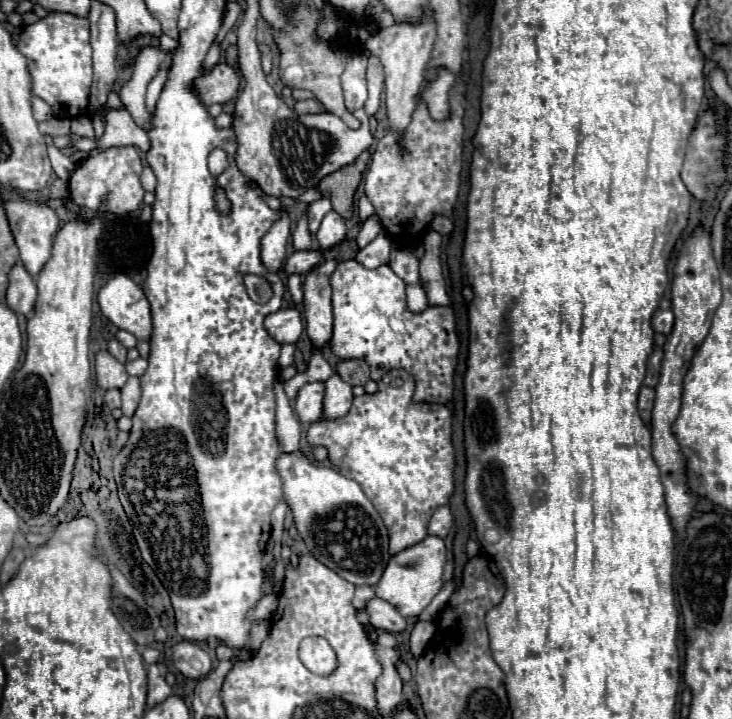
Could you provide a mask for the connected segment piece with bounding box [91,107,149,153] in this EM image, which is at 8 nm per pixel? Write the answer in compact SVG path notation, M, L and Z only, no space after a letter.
M109 109L105 115L105 133L99 139L97 149L91 153L109 149L109 147L121 147L121 145L135 145L141 151L149 149L149 137L145 131L133 121L127 109Z

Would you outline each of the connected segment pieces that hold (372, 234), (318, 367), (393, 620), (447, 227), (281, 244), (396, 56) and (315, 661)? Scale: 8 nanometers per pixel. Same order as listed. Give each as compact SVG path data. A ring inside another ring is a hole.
M375 213L375 215L371 215L371 217L363 223L363 227L361 227L359 235L357 235L357 245L363 249L365 245L369 245L369 243L377 237L379 231L381 231L381 219L379 219L379 215Z
M313 351L313 357L309 361L307 371L297 373L295 383L305 385L305 383L311 383L311 381L327 381L333 373L335 373L335 369L323 359L323 355L319 351Z
M375 597L367 603L365 611L371 617L371 625L379 631L387 631L387 633L403 633L407 629L407 619L399 615L399 611L385 603L383 599Z
M435 215L433 221L431 221L431 227L435 231L439 231L441 235L449 235L453 230L453 223L448 217L441 215Z
M283 211L281 219L273 223L269 235L261 239L261 259L265 259L265 267L269 271L279 271L285 261L285 247L289 239L289 217Z
M423 5L423 15L419 21L401 21L393 23L387 29L379 29L375 37L371 37L365 45L367 55L375 55L381 59L385 67L385 105L387 105L387 119L389 129L403 139L407 125L411 123L411 115L415 111L415 99L421 91L421 81L425 67L429 63L433 43L437 37L437 23L433 17L433 9Z
M321 637L303 639L301 647L299 647L299 657L301 657L301 663L317 675L329 675L337 667L335 651Z

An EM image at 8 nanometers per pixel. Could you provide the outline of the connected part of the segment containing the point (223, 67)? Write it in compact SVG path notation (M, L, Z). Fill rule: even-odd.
M219 63L211 71L207 71L201 79L197 79L197 91L201 91L201 99L205 99L205 105L213 103L223 105L237 97L241 77L243 77L241 69L231 67L227 63Z

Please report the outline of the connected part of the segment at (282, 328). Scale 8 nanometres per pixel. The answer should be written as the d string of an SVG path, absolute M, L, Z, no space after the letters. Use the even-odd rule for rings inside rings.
M295 307L279 309L277 313L265 317L265 329L279 343L295 343L303 331L301 311Z

